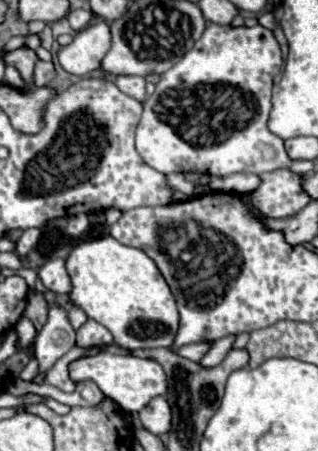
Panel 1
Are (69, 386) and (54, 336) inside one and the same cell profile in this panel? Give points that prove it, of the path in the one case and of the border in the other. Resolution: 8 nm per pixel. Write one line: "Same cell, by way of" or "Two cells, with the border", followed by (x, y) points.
Two cells, with the border (46, 382), (47, 373), (57, 364), (57, 361), (60, 358), (62, 358), (64, 354), (67, 354), (76, 345)

